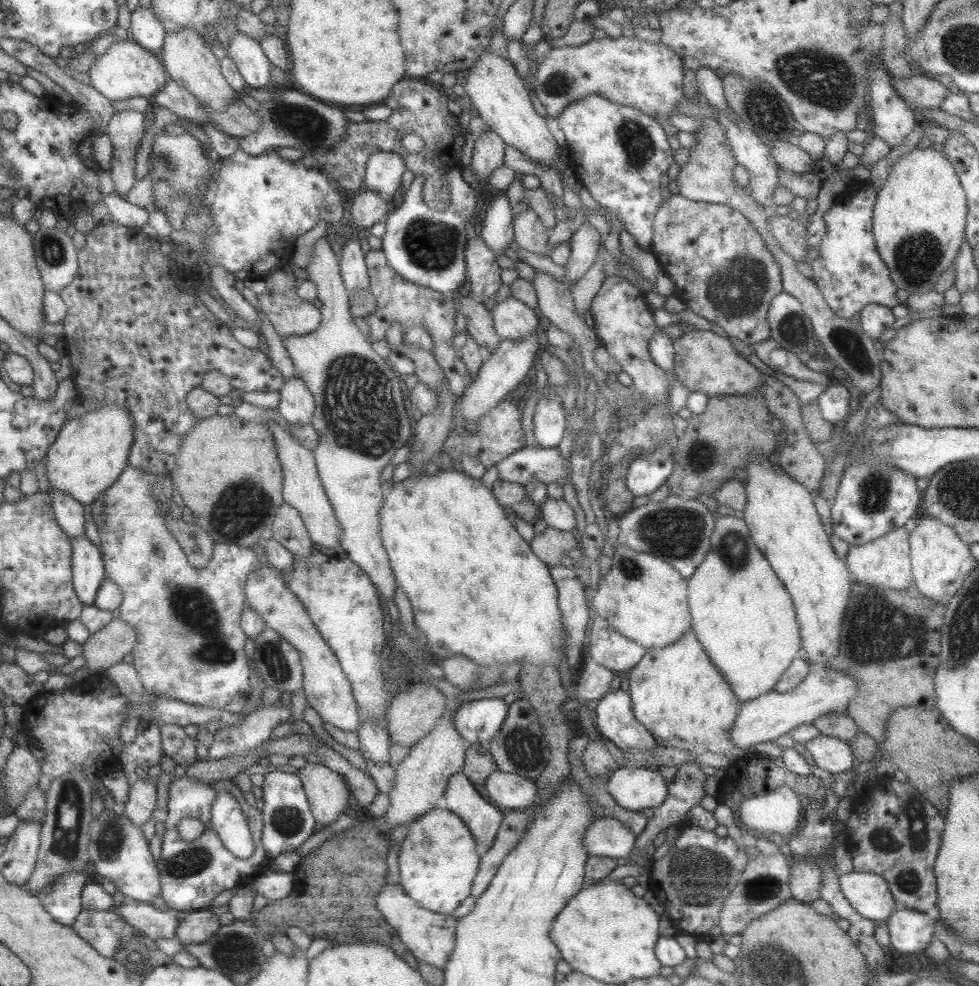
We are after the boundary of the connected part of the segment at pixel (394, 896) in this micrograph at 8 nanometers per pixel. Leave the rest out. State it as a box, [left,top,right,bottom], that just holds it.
[376,880,456,970]

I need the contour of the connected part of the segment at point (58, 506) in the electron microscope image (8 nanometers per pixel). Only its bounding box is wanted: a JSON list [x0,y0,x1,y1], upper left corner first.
[51,490,85,538]

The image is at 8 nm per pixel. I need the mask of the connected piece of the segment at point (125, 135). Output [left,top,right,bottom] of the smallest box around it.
[103,109,146,198]

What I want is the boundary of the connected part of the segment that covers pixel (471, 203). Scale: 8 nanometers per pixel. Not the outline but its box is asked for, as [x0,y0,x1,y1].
[382,166,477,297]

